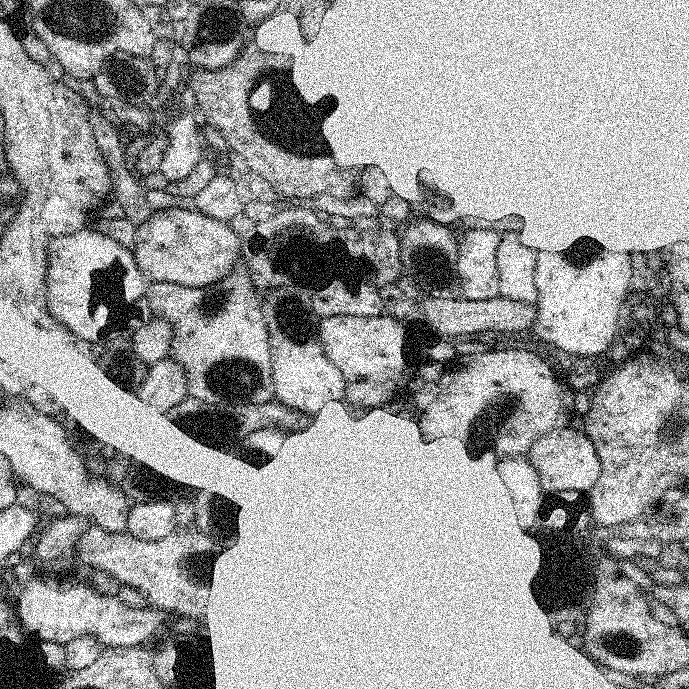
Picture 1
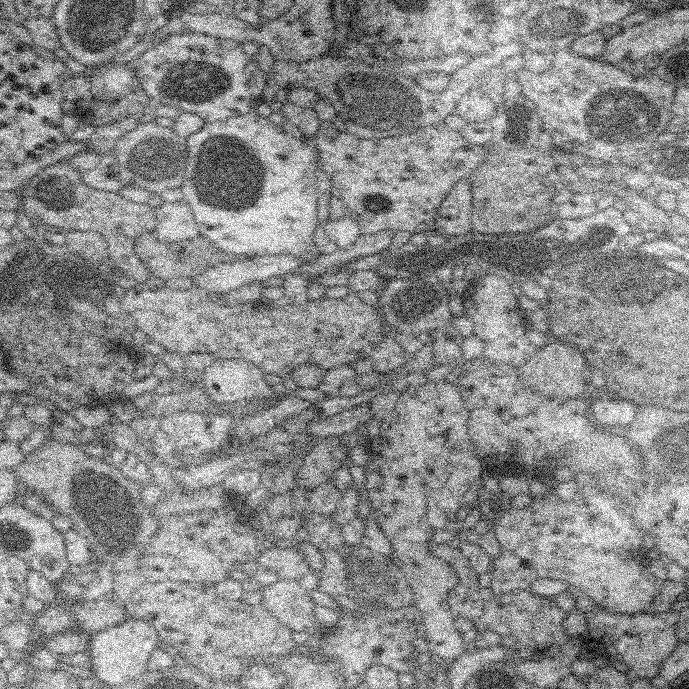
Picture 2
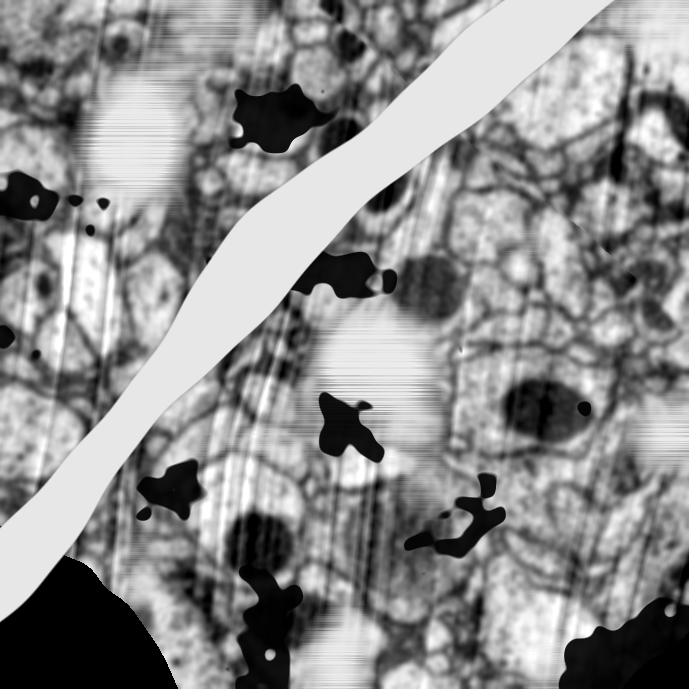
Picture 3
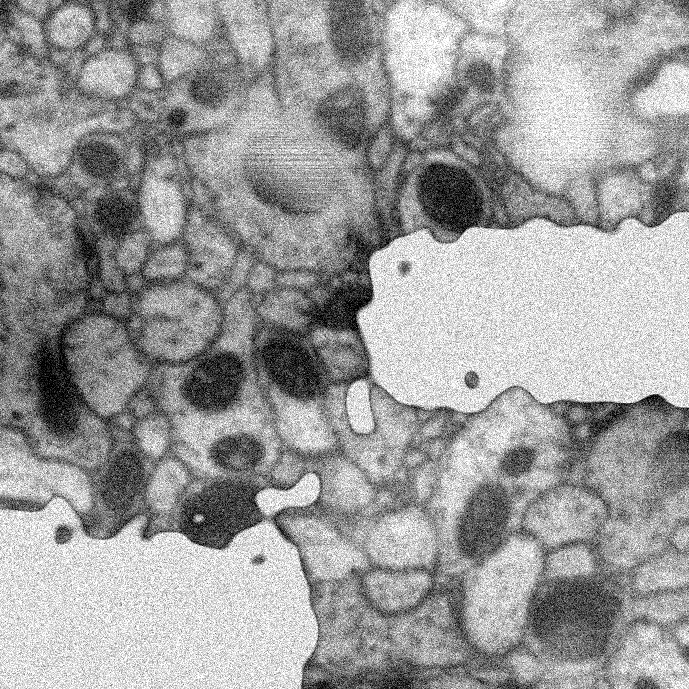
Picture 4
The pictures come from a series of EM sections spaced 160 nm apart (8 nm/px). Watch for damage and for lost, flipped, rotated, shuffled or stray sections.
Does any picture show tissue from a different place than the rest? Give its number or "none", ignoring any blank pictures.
2

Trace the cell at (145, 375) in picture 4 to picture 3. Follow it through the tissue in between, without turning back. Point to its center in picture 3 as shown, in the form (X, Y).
(568, 86)

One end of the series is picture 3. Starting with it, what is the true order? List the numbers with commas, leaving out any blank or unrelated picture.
3, 1, 4

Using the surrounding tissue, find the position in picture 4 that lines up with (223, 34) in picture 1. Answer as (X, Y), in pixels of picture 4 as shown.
(209, 91)

